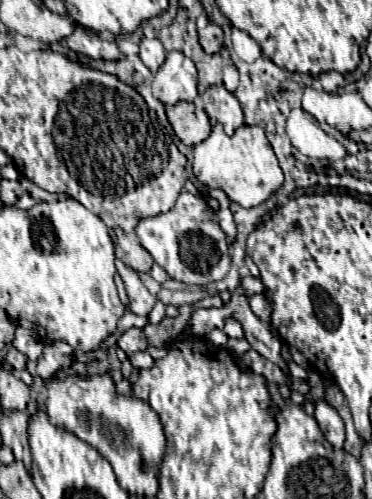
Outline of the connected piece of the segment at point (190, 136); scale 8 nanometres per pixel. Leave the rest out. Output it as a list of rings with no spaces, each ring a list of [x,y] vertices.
[[[178,102],[166,108],[166,116],[174,128],[174,134],[186,146],[196,146],[210,134],[210,120],[206,112],[190,102]]]

